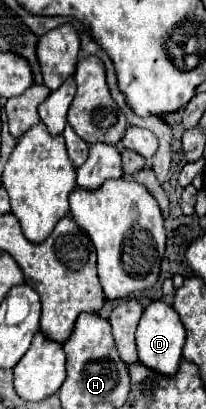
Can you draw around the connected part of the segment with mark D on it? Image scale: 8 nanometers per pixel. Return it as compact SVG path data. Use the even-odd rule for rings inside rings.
M154 300L144 308L144 314L142 314L138 330L136 330L138 358L148 368L152 368L164 376L172 376L178 370L178 364L182 360L184 338L186 338L186 330L182 326L180 316L174 312L174 308L170 304L166 304L164 300Z

